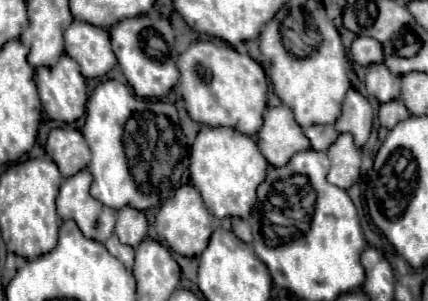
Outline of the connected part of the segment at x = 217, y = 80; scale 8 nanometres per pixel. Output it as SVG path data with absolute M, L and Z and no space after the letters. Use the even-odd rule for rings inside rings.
M208 40L190 44L178 58L180 94L194 122L206 126L230 126L242 134L256 134L266 110L266 74L250 56L242 56L232 46L218 46ZM212 74L212 80L210 80Z

